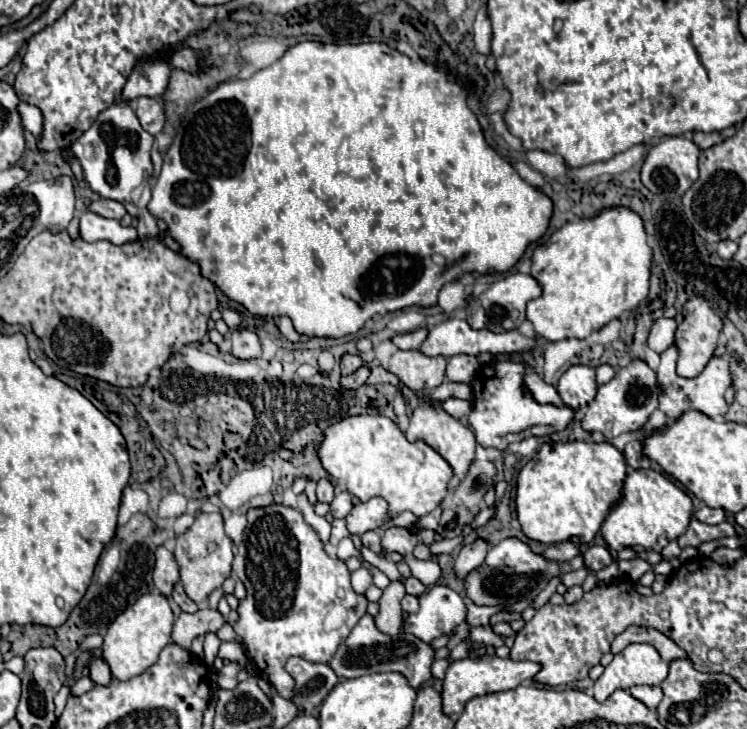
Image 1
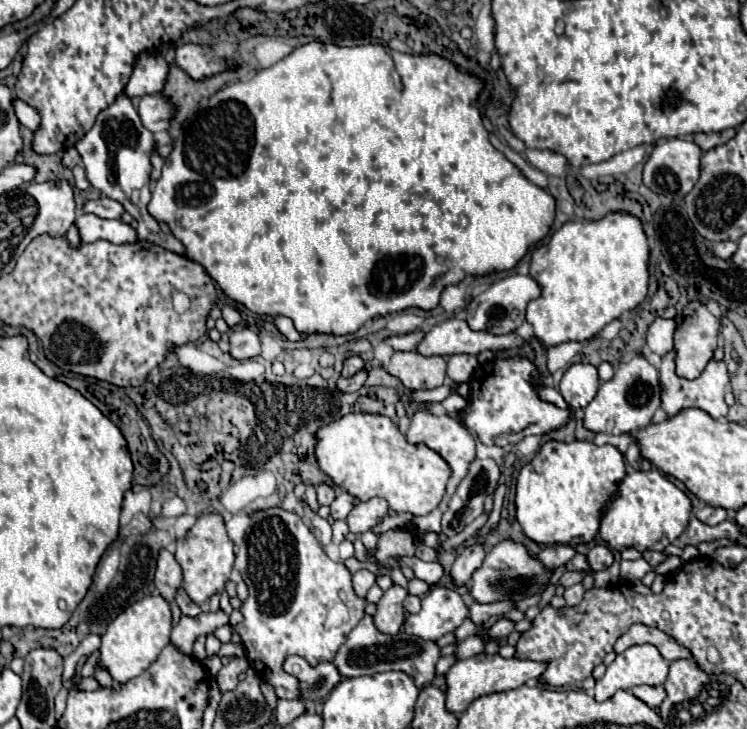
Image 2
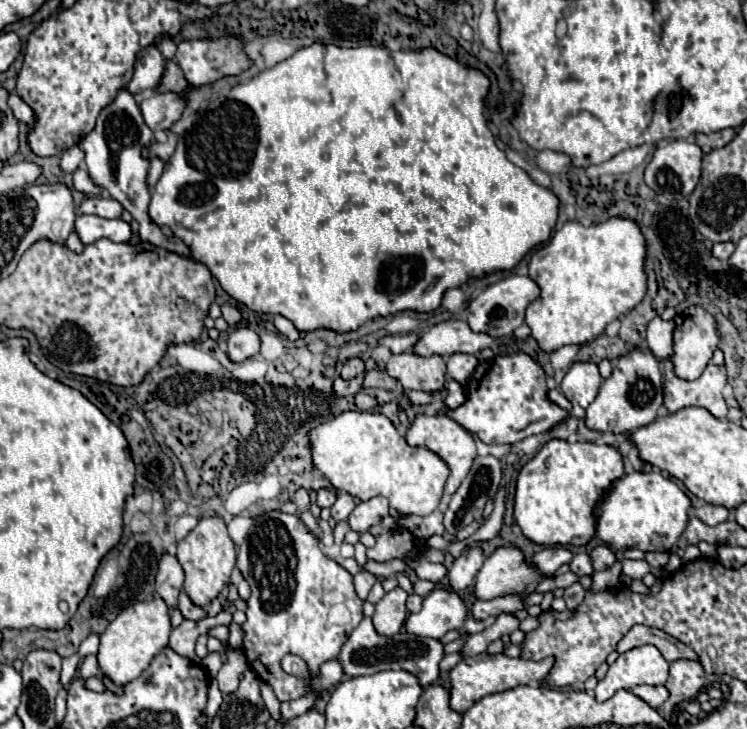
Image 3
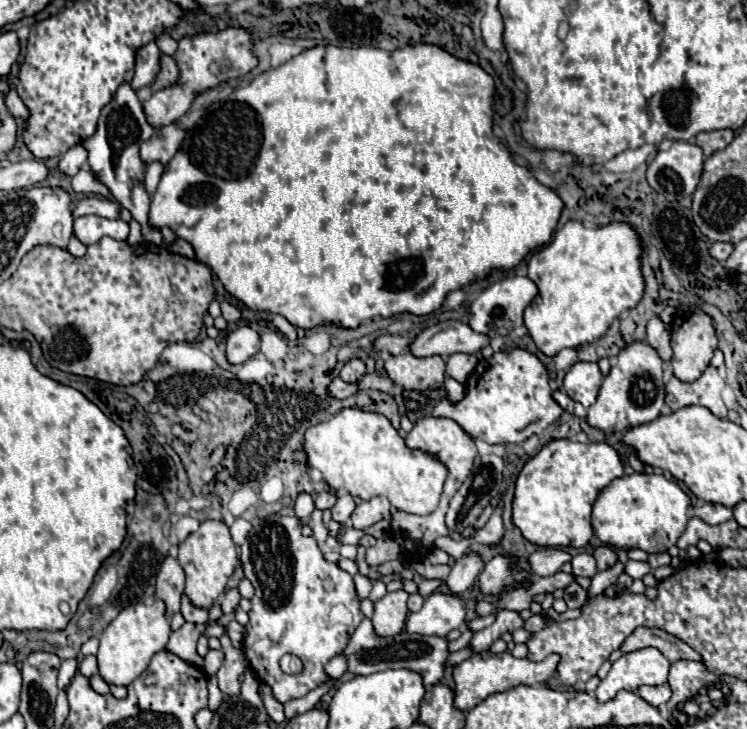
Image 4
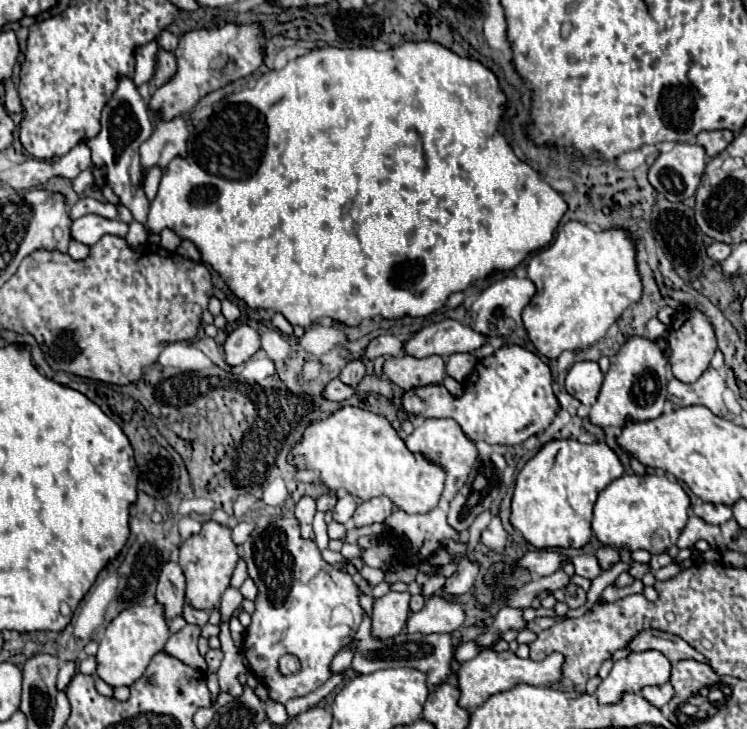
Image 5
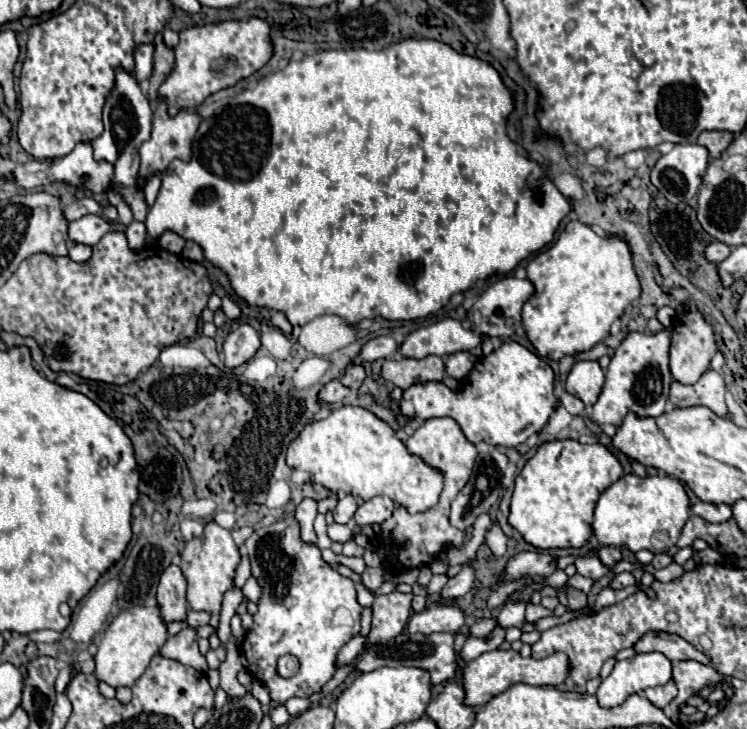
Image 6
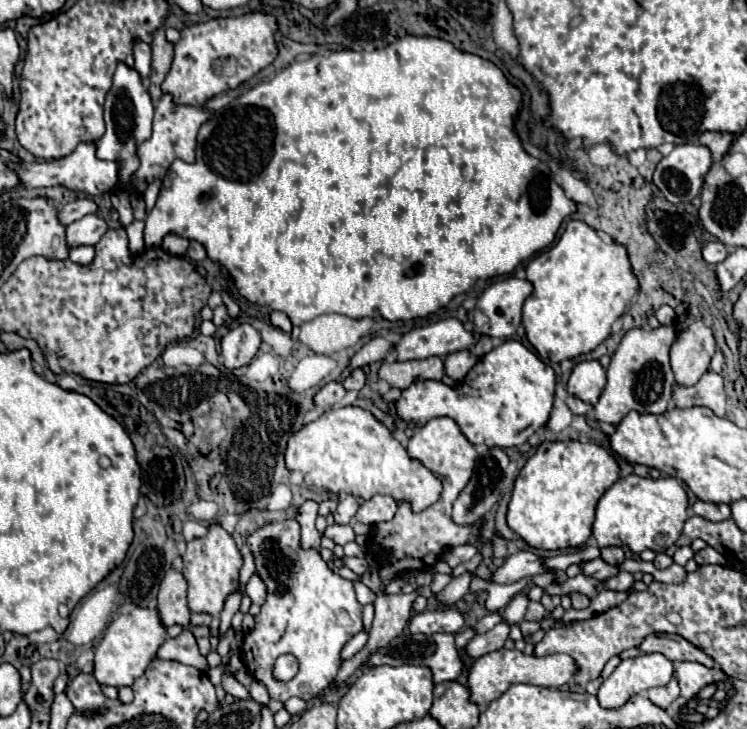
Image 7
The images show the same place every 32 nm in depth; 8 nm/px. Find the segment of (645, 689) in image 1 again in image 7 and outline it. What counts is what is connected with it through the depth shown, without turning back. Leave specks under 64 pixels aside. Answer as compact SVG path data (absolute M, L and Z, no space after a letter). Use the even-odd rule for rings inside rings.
M672 678L666 686L650 688L650 690L646 692L648 700L654 702L656 706L660 706L660 708L668 708L668 704L672 704L672 702L678 698L678 694L680 694L680 688L678 688L676 678Z

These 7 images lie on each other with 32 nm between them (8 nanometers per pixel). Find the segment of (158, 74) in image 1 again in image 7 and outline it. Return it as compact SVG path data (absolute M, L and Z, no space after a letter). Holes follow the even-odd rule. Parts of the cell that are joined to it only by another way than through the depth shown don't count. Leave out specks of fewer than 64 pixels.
M136 42L134 46L134 60L136 60L136 72L140 72L140 78L148 78L148 72L152 70L150 68L150 62L152 62L152 50L150 50L150 44L146 42Z

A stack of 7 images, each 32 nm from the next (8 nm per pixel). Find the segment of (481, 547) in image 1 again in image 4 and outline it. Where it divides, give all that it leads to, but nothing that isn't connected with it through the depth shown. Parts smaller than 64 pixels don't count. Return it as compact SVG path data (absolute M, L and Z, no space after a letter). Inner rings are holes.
M468 552L460 560L456 560L456 564L452 566L450 576L446 578L446 586L450 588L452 594L466 592L474 584L476 576L480 574L482 568L484 568L484 560L480 558L480 554Z

